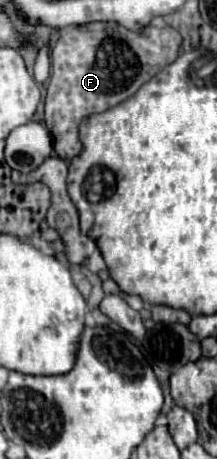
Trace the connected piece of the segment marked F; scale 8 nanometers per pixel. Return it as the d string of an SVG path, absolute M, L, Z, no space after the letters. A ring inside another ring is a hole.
M91 22L85 26L71 26L61 32L61 38L57 40L55 48L51 50L51 80L45 96L45 124L53 138L53 148L59 158L71 160L81 152L79 142L79 122L95 112L105 112L107 108L113 108L127 98L131 98L145 82L155 78L165 66L173 64L179 56L179 46L183 38L173 28L153 28L147 26L141 34L131 32L119 24L111 22Z

